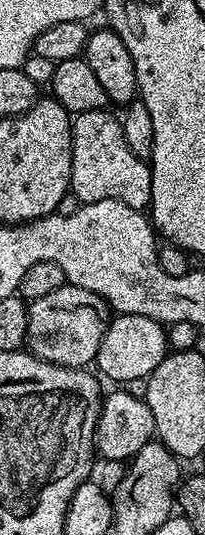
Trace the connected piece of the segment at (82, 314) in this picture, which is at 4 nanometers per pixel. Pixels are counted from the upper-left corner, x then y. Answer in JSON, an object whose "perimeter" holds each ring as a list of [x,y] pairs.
{"perimeter":[[[65,284],[57,292],[49,292],[49,296],[30,303],[27,315],[25,346],[35,357],[58,366],[87,368],[94,363],[109,321],[109,307],[104,298],[85,288]]]}

